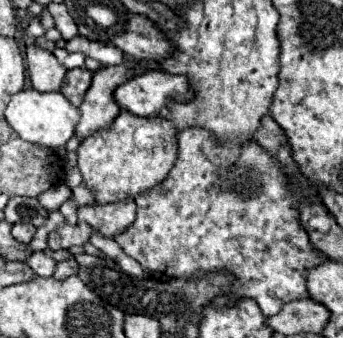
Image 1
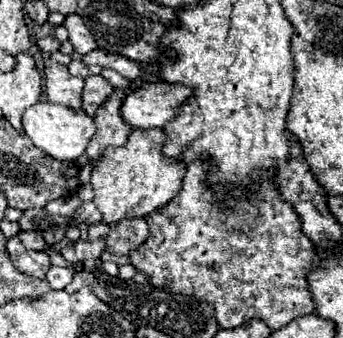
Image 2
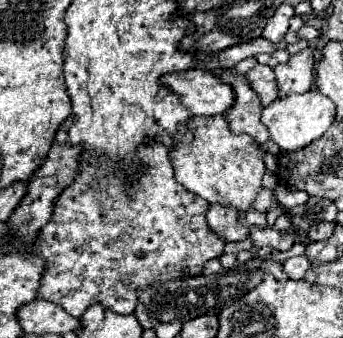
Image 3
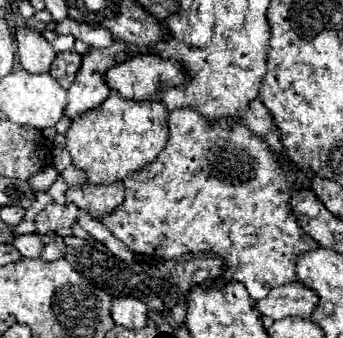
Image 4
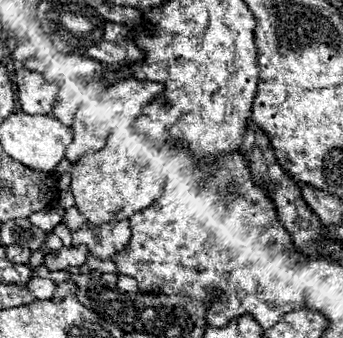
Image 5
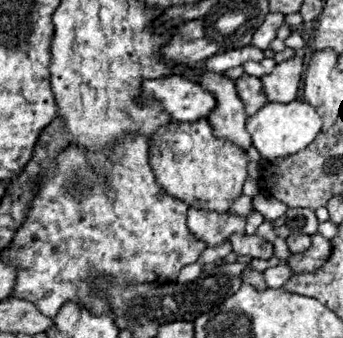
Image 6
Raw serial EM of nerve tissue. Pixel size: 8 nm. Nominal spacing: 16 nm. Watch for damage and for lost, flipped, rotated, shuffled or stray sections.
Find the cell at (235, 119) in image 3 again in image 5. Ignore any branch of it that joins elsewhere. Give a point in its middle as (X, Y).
(90, 134)

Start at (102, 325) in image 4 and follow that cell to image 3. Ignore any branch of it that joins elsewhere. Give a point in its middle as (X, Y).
(266, 328)

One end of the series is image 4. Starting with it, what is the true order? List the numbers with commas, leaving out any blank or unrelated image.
4, 1, 6, 5, 3, 2

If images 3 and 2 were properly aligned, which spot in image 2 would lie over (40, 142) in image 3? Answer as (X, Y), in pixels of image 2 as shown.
(315, 157)

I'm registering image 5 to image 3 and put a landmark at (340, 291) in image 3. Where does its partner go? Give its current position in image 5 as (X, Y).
(0, 314)

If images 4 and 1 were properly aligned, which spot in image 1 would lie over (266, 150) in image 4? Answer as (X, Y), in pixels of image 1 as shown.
(277, 166)

